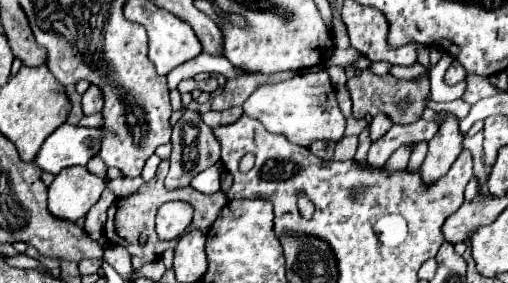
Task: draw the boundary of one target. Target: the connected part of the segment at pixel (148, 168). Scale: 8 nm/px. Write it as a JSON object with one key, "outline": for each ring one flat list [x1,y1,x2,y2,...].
{"outline":[[153,154,150,158,148,158,141,172,141,177,145,182,149,182,152,178,154,178,160,162,161,159,156,154]]}

